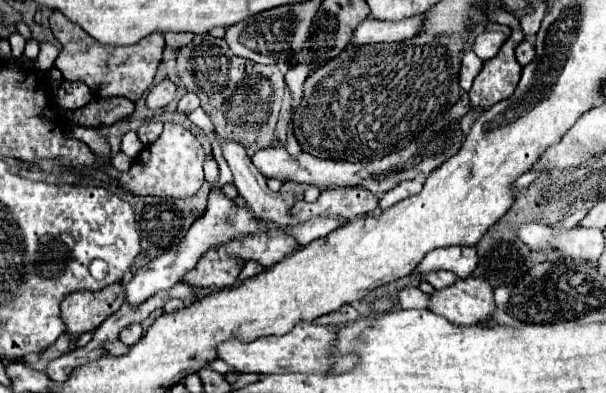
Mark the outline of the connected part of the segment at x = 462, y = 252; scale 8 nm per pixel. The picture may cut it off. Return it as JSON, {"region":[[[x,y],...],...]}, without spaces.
{"region":[[[452,245],[446,249],[438,249],[432,251],[424,257],[422,265],[418,265],[416,273],[422,275],[426,271],[434,271],[434,269],[444,269],[444,271],[452,271],[458,277],[470,277],[472,271],[478,265],[478,253],[476,247],[462,247],[462,245]]]}

